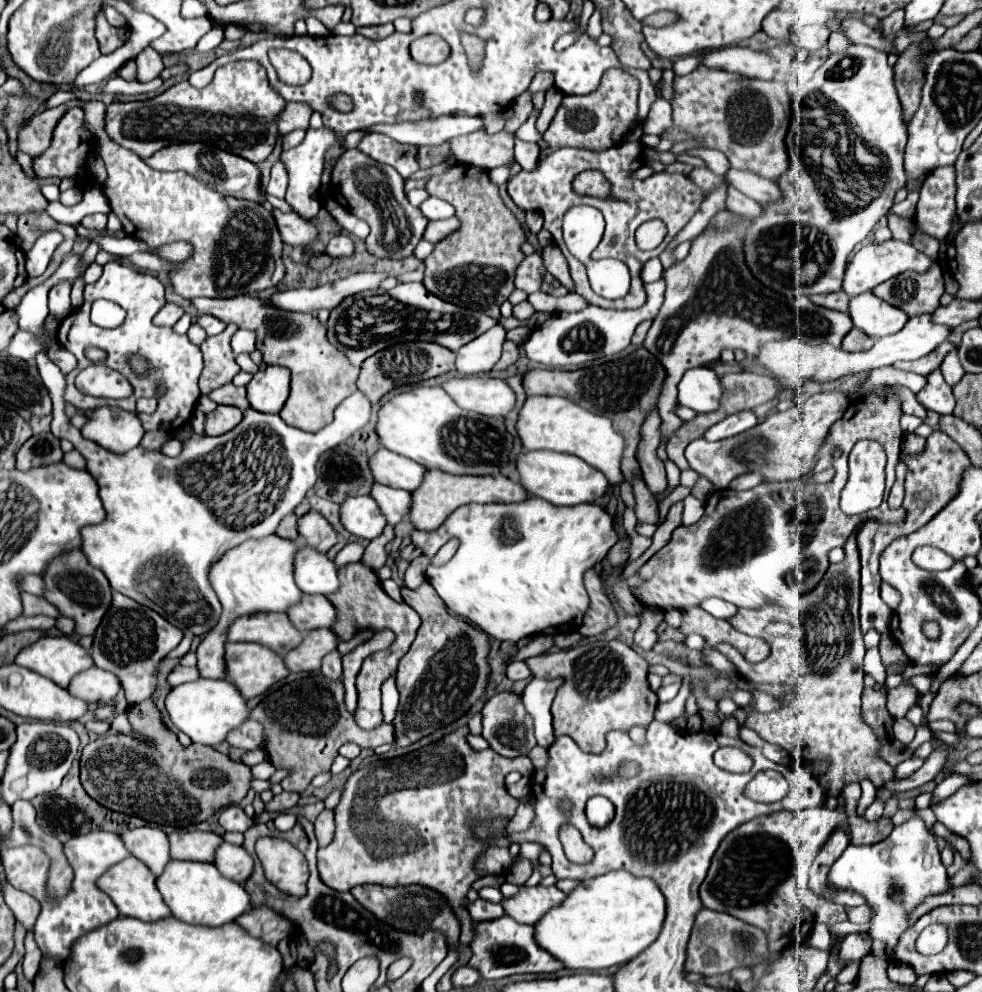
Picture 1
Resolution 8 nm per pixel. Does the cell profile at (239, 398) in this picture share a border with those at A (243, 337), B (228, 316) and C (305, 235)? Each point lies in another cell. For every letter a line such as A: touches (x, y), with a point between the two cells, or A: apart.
A: apart
B: apart
C: apart

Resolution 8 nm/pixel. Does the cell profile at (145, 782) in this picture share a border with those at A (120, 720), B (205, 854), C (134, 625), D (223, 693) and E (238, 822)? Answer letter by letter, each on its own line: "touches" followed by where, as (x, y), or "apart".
A: touches (129, 719)
B: touches (187, 826)
C: touches (140, 701)
D: touches (203, 744)
E: touches (229, 805)

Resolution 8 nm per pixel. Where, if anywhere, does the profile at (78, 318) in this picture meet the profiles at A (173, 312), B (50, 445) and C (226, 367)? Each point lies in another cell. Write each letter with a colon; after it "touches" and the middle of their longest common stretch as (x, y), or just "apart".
A: touches (155, 314)
B: apart
C: touches (203, 360)

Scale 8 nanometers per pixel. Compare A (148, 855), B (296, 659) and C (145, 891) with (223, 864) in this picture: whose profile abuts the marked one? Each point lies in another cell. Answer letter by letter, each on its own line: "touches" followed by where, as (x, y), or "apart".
A: apart
B: apart
C: apart

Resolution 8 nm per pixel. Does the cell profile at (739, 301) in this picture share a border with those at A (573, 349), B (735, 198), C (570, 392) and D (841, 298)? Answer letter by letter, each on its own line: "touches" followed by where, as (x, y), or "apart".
A: touches (663, 298)
B: touches (744, 216)
C: touches (663, 367)
D: touches (826, 307)

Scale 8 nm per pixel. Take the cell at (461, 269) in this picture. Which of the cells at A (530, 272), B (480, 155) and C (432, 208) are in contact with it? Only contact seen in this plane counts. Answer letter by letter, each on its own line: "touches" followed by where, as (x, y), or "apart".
A: touches (515, 271)
B: touches (473, 165)
C: touches (445, 201)

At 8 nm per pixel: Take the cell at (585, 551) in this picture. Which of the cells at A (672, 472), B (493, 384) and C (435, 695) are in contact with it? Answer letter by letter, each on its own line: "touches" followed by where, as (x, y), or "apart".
A: apart
B: apart
C: touches (459, 616)

